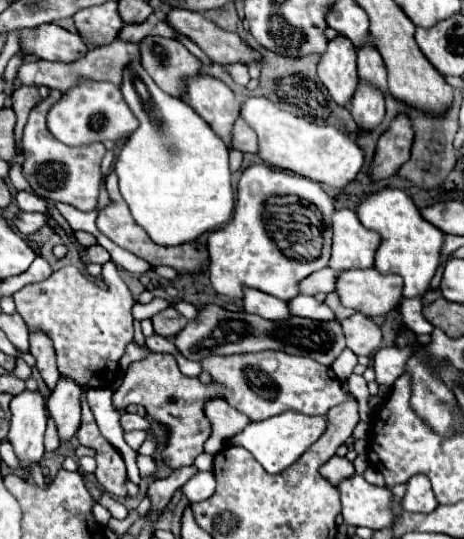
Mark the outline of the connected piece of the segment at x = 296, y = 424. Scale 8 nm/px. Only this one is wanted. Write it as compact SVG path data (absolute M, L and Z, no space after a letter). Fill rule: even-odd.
M284 412L280 416L272 416L260 422L250 422L242 432L228 438L228 446L244 446L252 456L264 466L266 472L278 474L296 462L324 432L326 416L304 416L298 412Z

